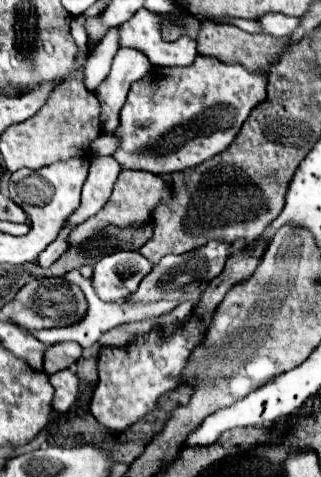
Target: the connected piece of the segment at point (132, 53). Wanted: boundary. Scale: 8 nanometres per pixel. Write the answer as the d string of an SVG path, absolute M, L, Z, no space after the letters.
M119 48L113 58L111 74L107 80L95 90L101 102L101 122L103 132L113 132L119 124L119 112L125 104L127 92L133 82L141 80L151 68L151 62L143 52L135 48Z

